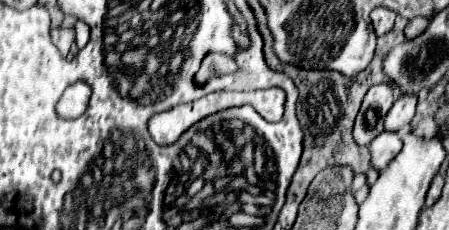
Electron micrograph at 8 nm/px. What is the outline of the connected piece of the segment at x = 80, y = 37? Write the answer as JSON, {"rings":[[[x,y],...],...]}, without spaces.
{"rings":[[[78,20],[76,26],[74,26],[74,30],[76,30],[76,46],[78,48],[84,48],[86,42],[88,42],[88,38],[90,38],[90,28],[84,22]]]}

